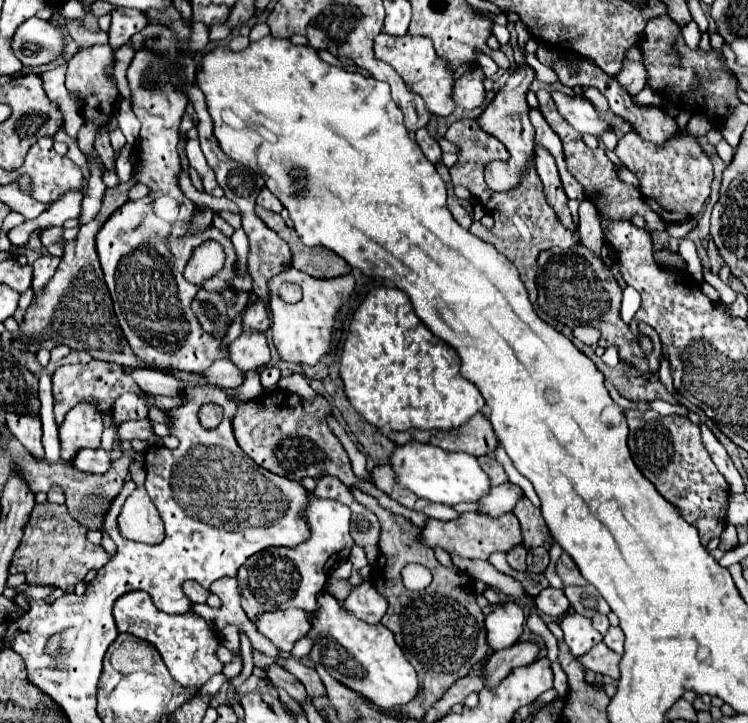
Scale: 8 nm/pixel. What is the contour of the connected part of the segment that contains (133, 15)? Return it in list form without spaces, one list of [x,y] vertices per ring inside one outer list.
[[[116,9],[112,13],[112,27],[110,27],[110,47],[116,51],[118,47],[126,45],[132,35],[146,27],[144,13],[136,9]]]

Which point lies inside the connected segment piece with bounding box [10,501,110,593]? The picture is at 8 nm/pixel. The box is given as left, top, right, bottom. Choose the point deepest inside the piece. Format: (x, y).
(54, 551)

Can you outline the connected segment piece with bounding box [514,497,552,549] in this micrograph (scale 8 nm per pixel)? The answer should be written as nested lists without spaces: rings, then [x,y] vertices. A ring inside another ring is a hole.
[[[526,497],[520,499],[520,505],[516,505],[514,515],[520,521],[522,533],[524,533],[524,547],[526,549],[536,549],[542,547],[546,541],[552,543],[552,537],[548,535],[546,523],[542,519],[540,509],[536,509]]]

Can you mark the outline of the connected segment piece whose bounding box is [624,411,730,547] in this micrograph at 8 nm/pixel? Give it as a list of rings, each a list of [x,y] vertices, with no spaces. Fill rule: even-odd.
[[[626,411],[624,415],[630,427],[628,447],[636,467],[650,483],[654,483],[658,493],[698,529],[702,545],[706,547],[710,539],[720,537],[724,531],[730,487],[704,449],[700,427],[680,415],[662,417],[656,411],[644,411],[642,415],[640,411]]]

